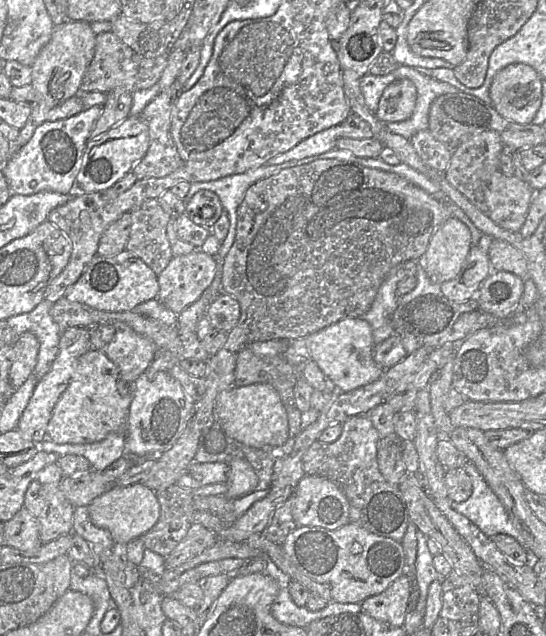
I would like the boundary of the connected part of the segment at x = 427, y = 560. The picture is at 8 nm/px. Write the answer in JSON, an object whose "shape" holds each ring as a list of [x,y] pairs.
{"shape":[[[417,530],[417,557],[415,563],[416,569],[416,586],[418,589],[418,601],[416,602],[416,610],[425,614],[425,602],[427,598],[428,588],[435,580],[442,580],[433,566],[433,555],[430,553],[427,540],[428,536]]]}

